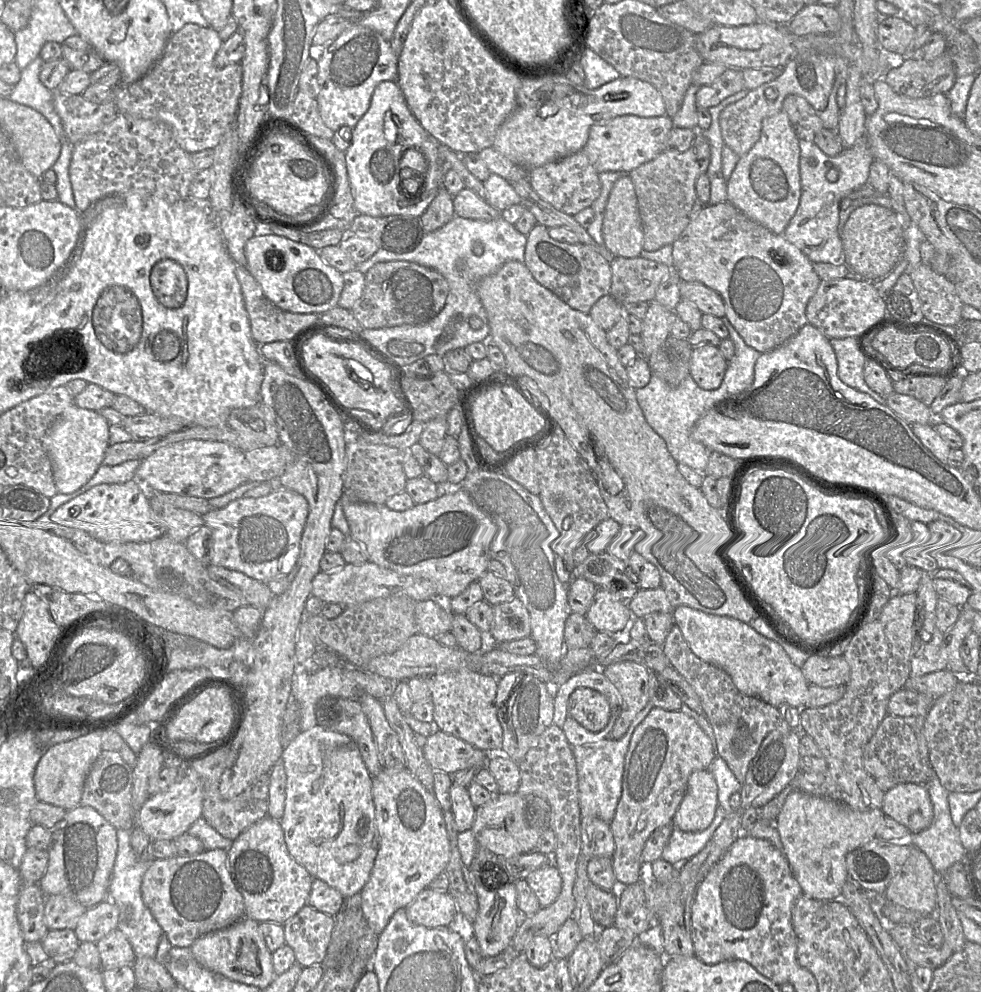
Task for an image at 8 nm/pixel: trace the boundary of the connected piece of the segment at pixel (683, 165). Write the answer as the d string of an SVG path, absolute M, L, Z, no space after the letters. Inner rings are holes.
M699 128L688 150L664 150L629 173L634 184L642 223L643 250L655 251L665 245L672 245L698 214L703 205L697 197L695 183L702 173L706 173L709 161L709 144L703 136L703 130Z

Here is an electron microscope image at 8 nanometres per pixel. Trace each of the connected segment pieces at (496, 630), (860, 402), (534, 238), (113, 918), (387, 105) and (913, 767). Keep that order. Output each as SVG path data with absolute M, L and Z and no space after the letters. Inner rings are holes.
M517 597L491 607L493 621L489 632L497 642L530 637L529 615Z
M806 323L780 346L768 352L760 353L754 365L754 377L750 386L741 392L728 396L723 401L707 410L696 422L690 436L692 440L701 443L710 452L715 452L721 456L739 461L738 464L747 461L768 461L775 463L782 469L781 472L794 475L794 481L803 488L801 490L802 495L806 496L806 498L801 499L801 503L810 502L810 504L805 504L805 506L823 507L822 505L817 505L822 502L822 500L832 501L833 507L839 506L845 503L847 499L852 499L854 496L861 497L861 489L872 489L878 494L897 496L926 511L934 509L938 512L938 518L943 518L951 522L952 520L947 517L941 509L942 504L940 502L938 504L932 497L932 481L927 480L918 473L922 469L920 467L920 461L930 458L927 458L921 452L919 446L920 441L915 439L907 422L904 419L902 422L896 421L895 419L902 419L902 416L887 413L886 410L880 407L868 394L858 392L839 380L837 377L836 356L830 344L830 339L814 326Z
M537 224L527 235L524 264L539 284L584 314L589 313L599 298L609 295L612 277L610 263L590 245L552 239L544 225Z
M108 894L107 898L104 899L102 902L99 904L88 908L87 911L84 913L84 915L80 918L74 933L78 939L78 941L81 942L93 942L97 943L100 939L103 937L107 936L109 933L117 929L118 926L118 921L119 921L119 909L118 907L109 899Z
M397 82L379 83L372 93L368 110L353 128L351 144L345 151L347 175L357 215L421 217L437 196L440 185L443 185L439 145L412 115ZM410 149L422 154L426 162L422 188L415 195L403 192L400 186L400 160Z
M886 715L879 723L874 734L866 743L862 764L865 771L873 777L877 786L887 792L900 783L925 785L933 774L930 766L924 766L920 760L918 744L913 730L902 717Z

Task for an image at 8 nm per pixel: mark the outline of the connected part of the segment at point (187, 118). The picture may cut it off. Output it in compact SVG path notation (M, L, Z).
M186 24L177 32L172 33L165 45L161 57L154 63L151 69L145 75L143 75L138 81L130 85L124 85L122 88L118 89L116 93L117 112L129 115L134 118L155 119L163 121L171 127L178 145L189 154L193 154L205 149L213 149L215 146L218 145L223 134L226 132L230 124L232 124L234 119L236 118L239 99L242 92L242 68L240 63L232 63L222 68L218 68L214 65L215 55L220 49L222 43L223 41L218 36L217 31L210 27L203 28L196 24Z

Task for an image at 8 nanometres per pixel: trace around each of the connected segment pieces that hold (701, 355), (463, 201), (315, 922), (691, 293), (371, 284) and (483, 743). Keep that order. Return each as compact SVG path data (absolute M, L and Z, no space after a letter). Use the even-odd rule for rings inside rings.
M711 345L692 347L689 373L701 389L715 390L722 383L728 362L717 347Z
M463 188L454 198L453 207L455 215L473 220L495 220L501 212L490 206L485 199L469 189Z
M306 905L283 925L285 944L295 955L296 964L302 968L318 965L324 957L334 927L334 917L327 916Z
M679 281L681 300L691 301L702 314L725 317L725 307L719 294L699 281Z
M381 262L366 272L362 294L350 312L363 329L421 326L440 313L447 295L448 283L438 272L413 262Z
M471 670L442 672L430 681L429 697L433 707L435 729L457 737L480 751L501 748L503 727L495 705L497 678Z

